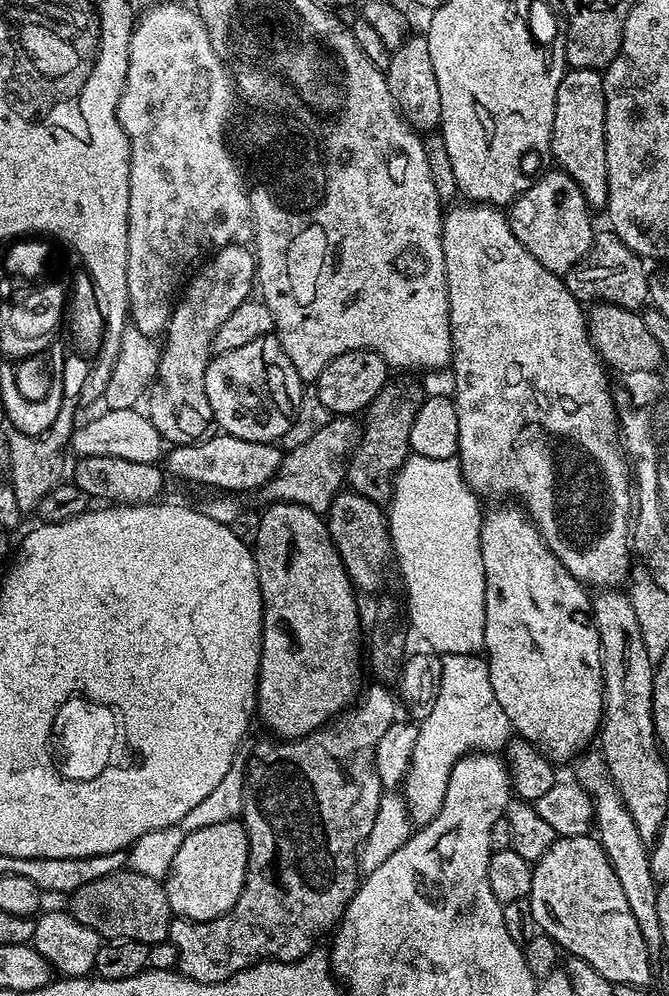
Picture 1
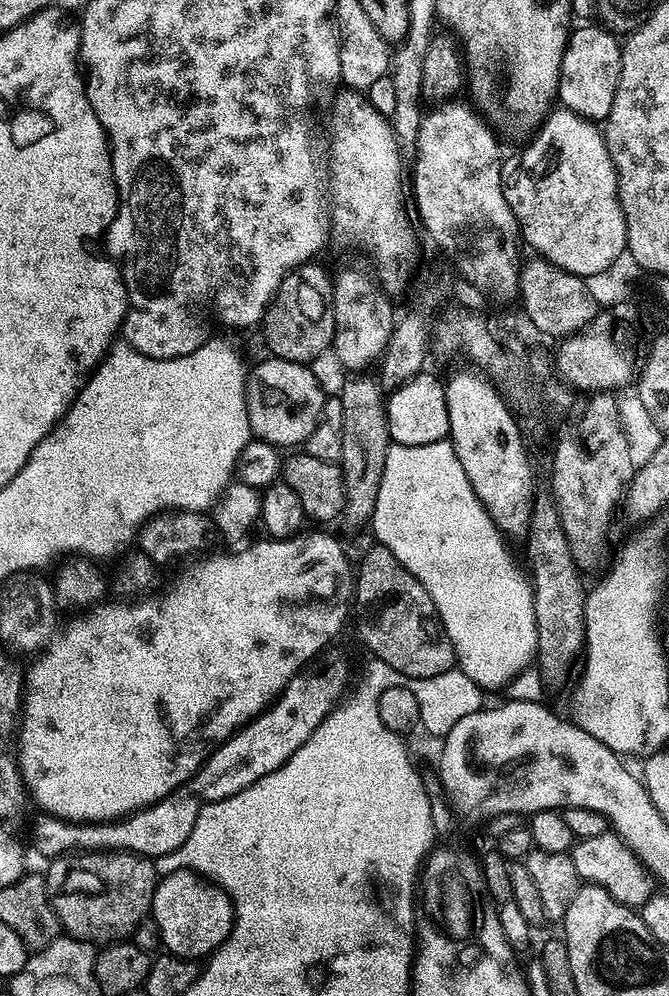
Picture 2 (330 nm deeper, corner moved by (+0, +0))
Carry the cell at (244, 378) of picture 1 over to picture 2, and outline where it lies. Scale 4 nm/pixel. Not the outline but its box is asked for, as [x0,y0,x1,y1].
[248,358,326,450]

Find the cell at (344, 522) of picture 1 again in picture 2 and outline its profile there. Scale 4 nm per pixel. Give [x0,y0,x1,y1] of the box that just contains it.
[354,546,457,680]

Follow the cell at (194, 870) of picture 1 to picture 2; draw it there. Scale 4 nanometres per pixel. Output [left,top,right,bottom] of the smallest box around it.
[150,870,234,961]

